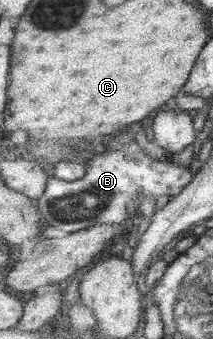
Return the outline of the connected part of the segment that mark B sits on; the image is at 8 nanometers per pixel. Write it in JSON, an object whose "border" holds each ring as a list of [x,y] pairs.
{"border":[[[116,134],[112,136],[104,152],[97,154],[86,163],[86,173],[78,180],[66,181],[50,175],[46,192],[38,199],[38,208],[41,216],[54,229],[64,231],[67,234],[93,228],[97,225],[110,224],[122,225],[129,222],[130,218],[138,212],[138,206],[146,198],[158,198],[158,196],[171,197],[180,194],[194,179],[190,168],[180,168],[170,160],[154,160],[140,148],[134,136],[130,134]]]}

